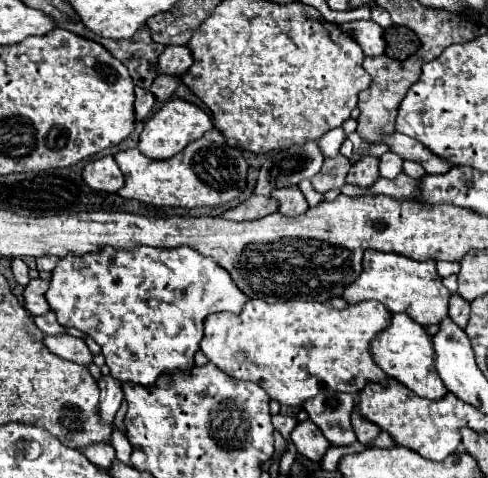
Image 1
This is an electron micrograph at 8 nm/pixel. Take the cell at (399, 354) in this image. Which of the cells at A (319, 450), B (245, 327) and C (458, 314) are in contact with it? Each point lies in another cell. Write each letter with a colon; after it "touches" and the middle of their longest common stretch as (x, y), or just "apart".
A: apart
B: touches (370, 351)
C: apart

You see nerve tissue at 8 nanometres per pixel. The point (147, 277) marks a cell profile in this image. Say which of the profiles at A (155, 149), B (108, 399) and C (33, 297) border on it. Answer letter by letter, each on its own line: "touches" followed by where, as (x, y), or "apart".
A: apart
B: touches (116, 378)
C: touches (46, 297)

